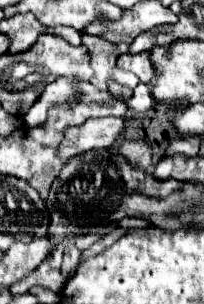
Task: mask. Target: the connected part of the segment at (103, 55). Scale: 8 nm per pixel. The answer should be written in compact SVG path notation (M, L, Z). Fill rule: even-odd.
M82 35L82 43L88 47L90 65L92 65L92 69L94 70L90 83L98 90L107 90L108 80L115 80L132 89L138 85L140 81L136 75L130 72L114 70L116 57L112 57L112 53L116 55L116 51L120 49L118 45L112 45L110 41L104 41L104 39L94 37L94 35Z

